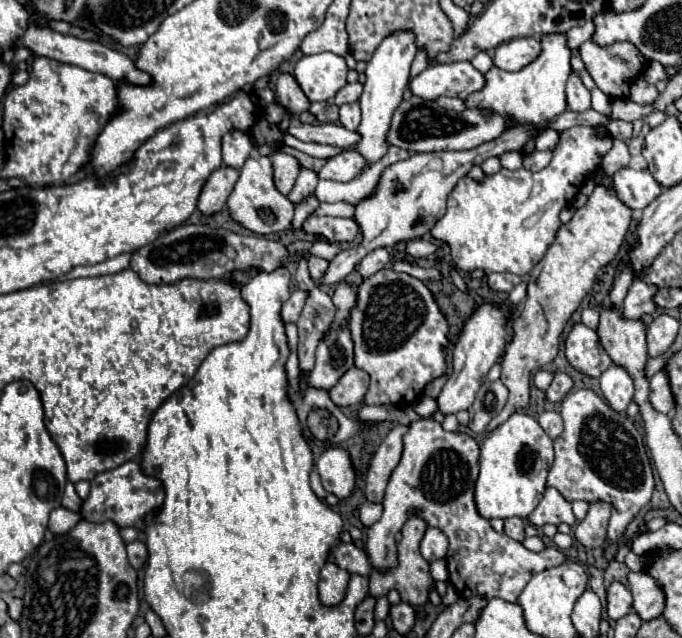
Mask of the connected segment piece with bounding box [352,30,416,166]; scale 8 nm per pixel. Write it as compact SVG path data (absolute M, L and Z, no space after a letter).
M400 30L384 38L384 42L378 46L372 60L366 66L364 92L358 100L360 110L362 110L362 122L358 124L356 132L360 134L360 140L358 140L358 146L352 146L358 154L366 158L366 166L378 162L390 148L390 144L386 142L386 130L390 130L390 118L402 102L402 94L410 80L410 64L414 56L416 56L414 34L410 30Z

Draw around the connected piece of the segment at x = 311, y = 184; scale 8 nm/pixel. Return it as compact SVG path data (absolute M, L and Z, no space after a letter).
M302 168L302 170L300 170L300 174L298 174L298 178L296 178L296 184L294 184L292 192L288 194L288 198L290 198L294 204L304 202L308 196L312 196L312 194L314 194L316 184L318 184L318 174L316 174L316 172L312 172L312 170Z

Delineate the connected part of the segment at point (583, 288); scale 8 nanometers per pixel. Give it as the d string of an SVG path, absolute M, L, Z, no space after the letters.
M596 186L594 194L588 198L584 208L578 208L568 224L558 228L550 250L534 266L528 276L528 296L522 312L514 318L512 342L506 346L506 358L502 364L502 382L510 392L504 410L488 424L488 432L508 420L518 408L528 406L530 400L530 376L538 366L546 366L558 354L560 334L570 320L572 312L578 308L580 300L590 292L596 272L606 266L618 252L624 234L628 232L632 220L632 210L624 206L616 192L604 186Z

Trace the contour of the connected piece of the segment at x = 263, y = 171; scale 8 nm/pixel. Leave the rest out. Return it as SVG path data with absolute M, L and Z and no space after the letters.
M252 154L240 168L240 178L234 186L234 192L228 198L228 210L236 222L256 234L274 234L290 228L294 216L294 204L282 196L272 182L272 162L268 156Z

